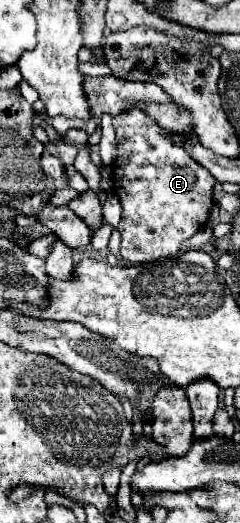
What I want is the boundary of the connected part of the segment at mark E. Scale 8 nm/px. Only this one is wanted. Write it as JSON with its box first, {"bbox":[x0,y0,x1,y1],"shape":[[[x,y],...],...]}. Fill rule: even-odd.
{"bbox":[112,107,216,265],"shape":[[[132,107],[116,115],[112,123],[118,141],[114,193],[122,203],[122,219],[116,227],[122,237],[120,255],[132,265],[174,257],[182,243],[208,223],[216,179],[184,147],[170,143],[170,131],[162,129],[146,111]]]}

